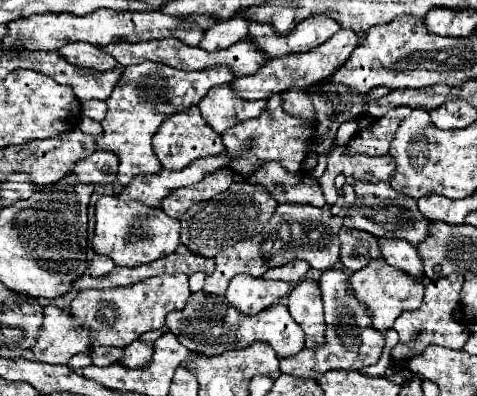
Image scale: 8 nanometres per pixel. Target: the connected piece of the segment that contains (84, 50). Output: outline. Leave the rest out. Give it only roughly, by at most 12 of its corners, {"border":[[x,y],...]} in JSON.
{"border":[[67,43],[59,55],[75,67],[107,71],[117,65],[91,43]]}

